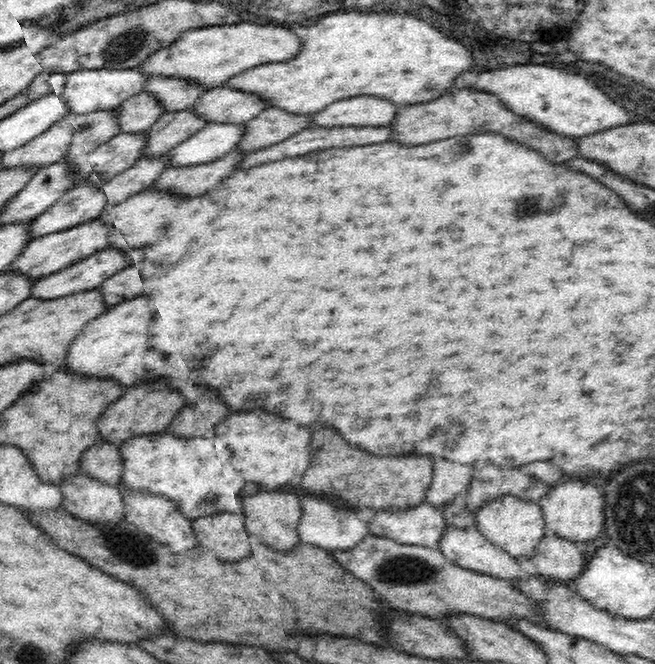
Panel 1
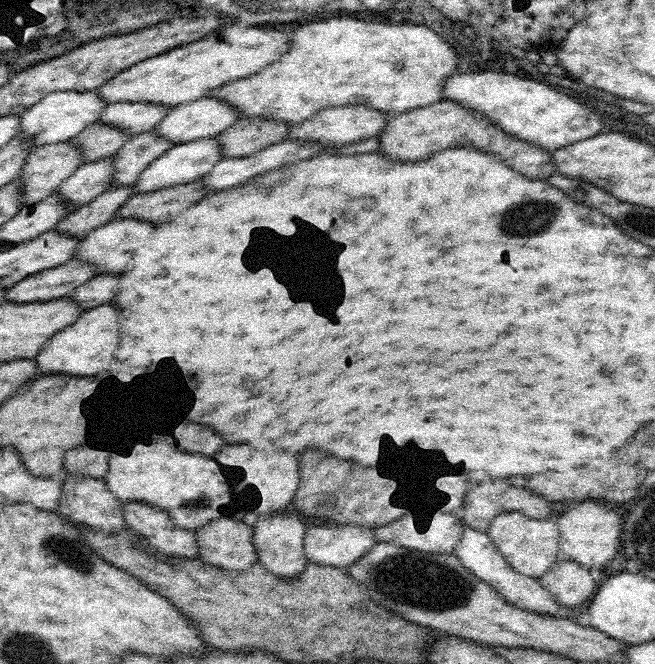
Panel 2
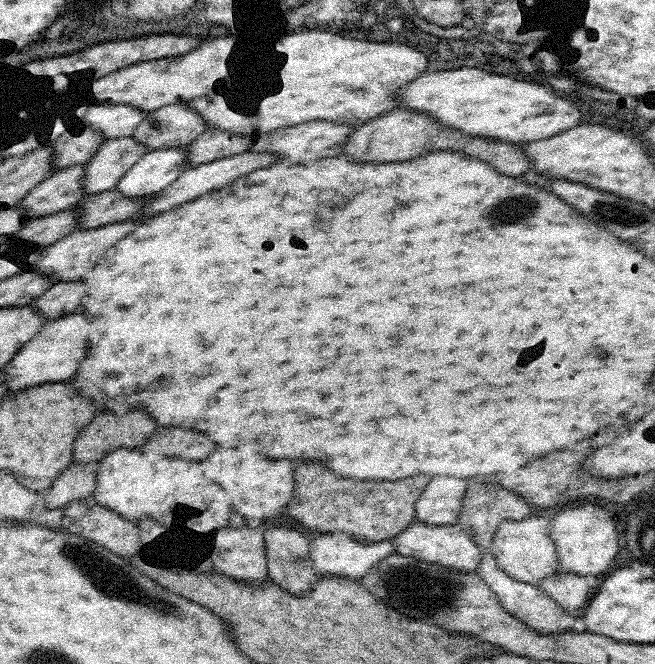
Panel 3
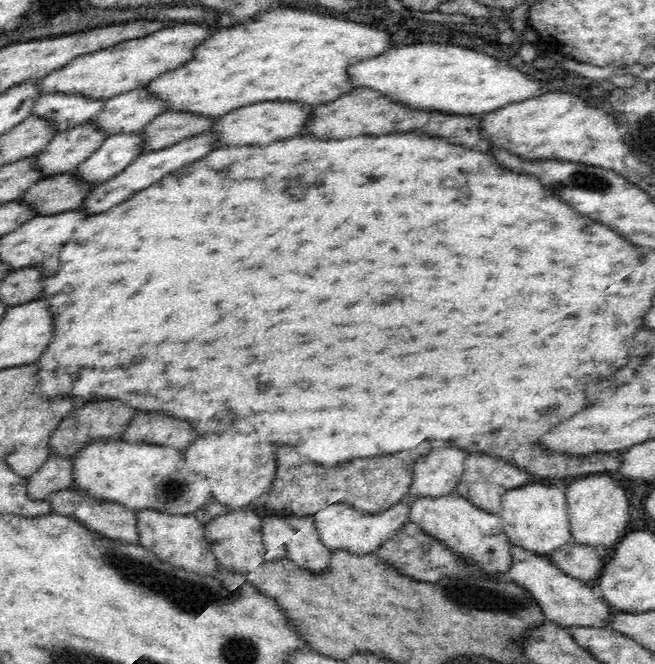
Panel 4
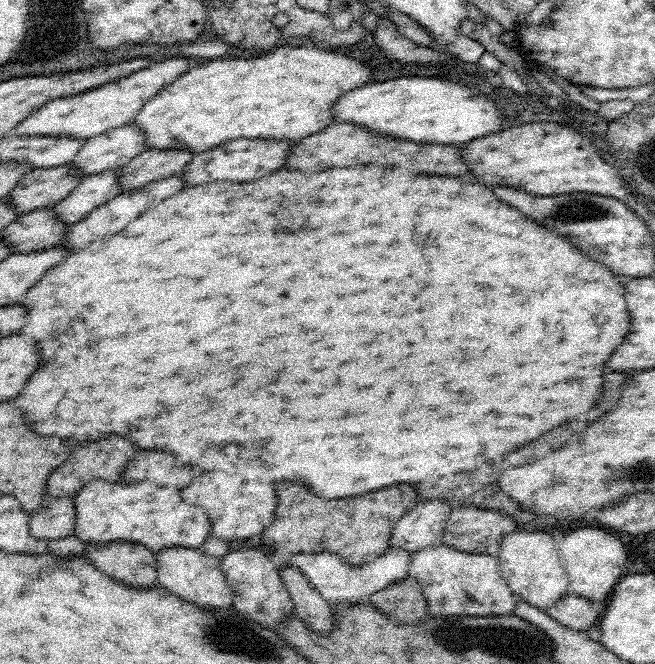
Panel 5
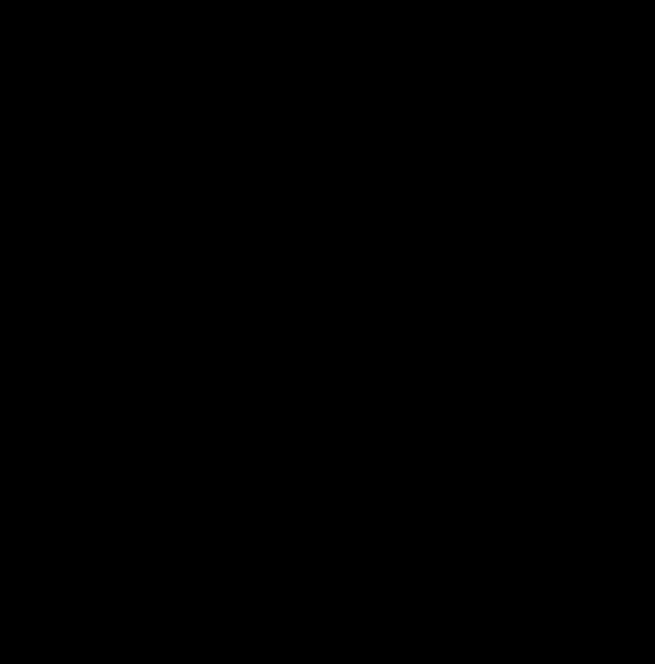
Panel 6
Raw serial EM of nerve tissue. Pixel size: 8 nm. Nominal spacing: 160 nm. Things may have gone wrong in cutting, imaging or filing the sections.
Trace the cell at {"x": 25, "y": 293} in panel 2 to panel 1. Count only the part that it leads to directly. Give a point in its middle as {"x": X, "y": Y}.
{"x": 90, "y": 274}

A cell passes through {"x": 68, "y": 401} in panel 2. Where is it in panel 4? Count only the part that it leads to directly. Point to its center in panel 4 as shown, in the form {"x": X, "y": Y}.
{"x": 13, "y": 419}

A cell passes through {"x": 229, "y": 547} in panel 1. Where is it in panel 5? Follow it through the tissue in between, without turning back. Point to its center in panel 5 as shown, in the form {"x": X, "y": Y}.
{"x": 258, "y": 593}

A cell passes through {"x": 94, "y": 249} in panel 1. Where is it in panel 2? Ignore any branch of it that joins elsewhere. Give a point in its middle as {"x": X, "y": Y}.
{"x": 47, "y": 252}

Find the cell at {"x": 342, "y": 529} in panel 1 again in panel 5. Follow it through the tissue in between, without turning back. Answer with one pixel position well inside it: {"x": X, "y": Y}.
{"x": 335, "y": 580}

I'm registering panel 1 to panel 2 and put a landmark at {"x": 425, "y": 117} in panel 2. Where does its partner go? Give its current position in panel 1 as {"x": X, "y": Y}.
{"x": 414, "y": 111}

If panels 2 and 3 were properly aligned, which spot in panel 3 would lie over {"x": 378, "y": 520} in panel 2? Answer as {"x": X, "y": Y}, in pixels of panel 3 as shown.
{"x": 384, "y": 527}

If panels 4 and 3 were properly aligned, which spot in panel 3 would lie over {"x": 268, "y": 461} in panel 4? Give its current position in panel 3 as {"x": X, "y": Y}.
{"x": 278, "y": 487}

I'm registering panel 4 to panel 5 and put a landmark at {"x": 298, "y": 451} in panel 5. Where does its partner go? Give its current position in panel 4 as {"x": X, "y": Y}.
{"x": 288, "y": 424}

